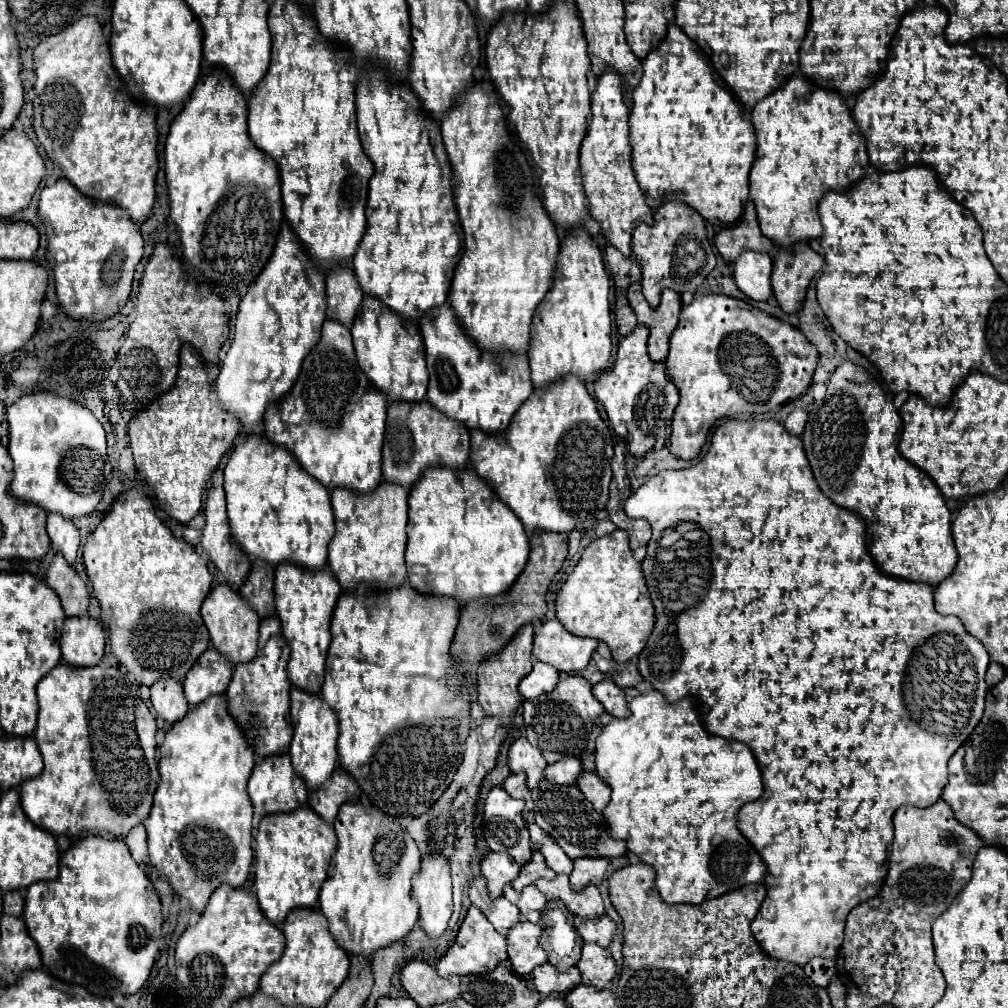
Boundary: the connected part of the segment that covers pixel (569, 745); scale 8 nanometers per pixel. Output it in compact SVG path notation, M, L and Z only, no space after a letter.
M565 675L551 693L525 701L523 709L527 739L543 753L547 763L557 763L563 757L579 757L587 747L593 721L605 711L593 697L591 683L579 675Z

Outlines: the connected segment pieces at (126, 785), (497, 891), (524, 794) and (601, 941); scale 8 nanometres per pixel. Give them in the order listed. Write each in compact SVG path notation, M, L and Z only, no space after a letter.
M57 665L49 675L45 675L37 685L37 699L39 699L39 721L35 729L35 741L43 755L45 769L39 777L29 779L21 785L21 807L27 815L27 819L37 825L39 829L51 833L51 835L67 835L71 839L85 837L85 835L111 835L115 839L123 839L133 827L137 827L141 821L145 821L153 807L153 793L159 783L159 771L157 771L157 759L155 759L155 715L149 711L147 703L139 697L139 687L129 681L129 677L119 667L101 667L95 665L91 669L67 669L67 665Z
M491 851L481 861L481 873L487 879L487 891L493 899L503 897L503 887L509 885L521 871L521 865L515 865L507 853L495 853Z
M513 773L513 775L509 775L505 779L505 783L503 783L503 789L511 797L515 797L515 799L523 799L523 801L529 801L531 799L531 791L525 785L525 773L517 773L517 775Z
M575 917L575 927L585 943L597 943L601 947L609 947L617 933L617 925L611 917L597 917L597 919L581 919Z

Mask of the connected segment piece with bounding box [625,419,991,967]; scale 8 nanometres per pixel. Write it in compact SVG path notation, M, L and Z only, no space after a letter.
M729 419L725 421L723 425L719 425L713 433L713 441L711 441L711 447L707 451L707 455L693 467L687 467L687 469L679 469L679 471L661 471L653 477L649 477L637 491L631 493L631 497L625 501L625 513L629 517L643 517L651 523L651 529L653 529L653 537L647 545L647 557L643 559L643 573L645 573L645 579L647 579L647 587L649 587L649 593L651 593L651 601L655 605L655 615L657 615L657 621L655 621L655 629L645 645L645 649L641 651L639 655L639 671L643 675L643 679L647 679L657 691L663 691L667 695L669 701L679 701L681 697L685 695L699 695L697 697L697 703L699 703L699 715L701 715L701 721L703 725L707 727L709 733L715 733L719 737L725 737L725 739L735 739L735 741L743 741L745 745L749 745L749 749L753 751L755 759L759 761L759 769L761 769L761 775L763 775L763 783L765 783L765 793L763 793L763 799L757 799L757 801L751 801L747 805L743 805L739 809L739 829L741 833L751 841L751 845L755 845L755 849L761 853L763 861L767 863L767 877L765 877L765 885L767 885L767 897L755 917L755 921L751 923L751 929L755 933L755 939L759 941L759 945L763 945L763 951L769 955L769 957L779 957L783 961L791 961L795 965L805 965L811 957L835 957L837 951L839 951L839 945L843 941L843 929L845 929L845 921L847 921L847 915L849 911L875 897L879 893L883 883L885 882L885 877L888 872L889 862L887 861L888 850L893 841L893 822L891 822L891 817L893 813L901 807L901 805L913 805L913 807L929 807L933 803L939 801L941 797L941 791L947 783L947 761L951 759L951 755L961 747L961 743L969 737L969 733L975 729L977 721L983 717L983 707L985 707L985 689L987 683L985 683L985 671L987 671L989 661L989 653L987 649L983 647L983 643L979 643L979 639L975 639L973 635L969 635L961 623L959 617L953 617L953 615L941 615L935 611L933 607L933 587L927 585L927 583L915 583L915 581L907 581L907 579L899 579L899 577L891 577L887 573L883 573L871 553L867 551L867 537L865 537L865 523L859 519L859 515L855 515L853 511L847 511L843 507L837 507L835 503L831 503L829 497L825 497L811 473L811 467L809 467L809 461L805 457L805 449L803 449L803 443L801 443L801 437L797 435L791 435L779 421L775 419L759 419L759 421L741 421L741 419Z

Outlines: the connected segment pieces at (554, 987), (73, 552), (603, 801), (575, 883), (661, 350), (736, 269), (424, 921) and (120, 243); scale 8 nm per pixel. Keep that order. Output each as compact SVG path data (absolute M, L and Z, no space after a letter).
M543 963L539 965L539 969L533 971L533 981L541 997L547 997L551 993L567 995L571 989L575 989L575 985L581 983L581 973L577 967L571 967L565 973L559 973L551 963Z
M49 513L47 515L47 533L51 539L53 551L63 553L65 561L69 565L75 565L75 557L77 557L77 549L79 549L79 529L65 517L59 517L59 513Z
M583 771L579 781L577 781L577 787L583 791L583 795L587 797L587 801L593 803L593 807L603 813L605 805L609 803L609 797L611 797L611 787L595 773L587 773Z
M581 857L575 859L575 869L571 873L571 887L575 891L581 891L585 885L601 885L605 879L609 867L609 859L591 859L591 857Z
M635 281L627 289L627 299L637 315L637 321L641 325L647 325L651 331L649 357L653 361L665 361L665 357L669 353L669 337L671 337L673 329L677 327L679 313L683 307L679 293L673 289L663 289L659 307L651 307L641 293L641 283Z
M745 249L733 263L733 277L737 287L753 301L767 301L771 297L771 257L767 253Z
M431 855L423 857L421 871L415 877L415 885L413 885L413 899L419 905L419 923L425 931L425 935L431 939L439 939L445 933L447 923L451 919L451 911L453 911L451 877L449 877L449 859L447 857L431 857Z
M67 179L45 187L39 215L47 229L47 263L55 273L57 299L71 319L103 323L121 311L131 293L137 263L143 257L139 227L115 205L105 205L81 195Z

